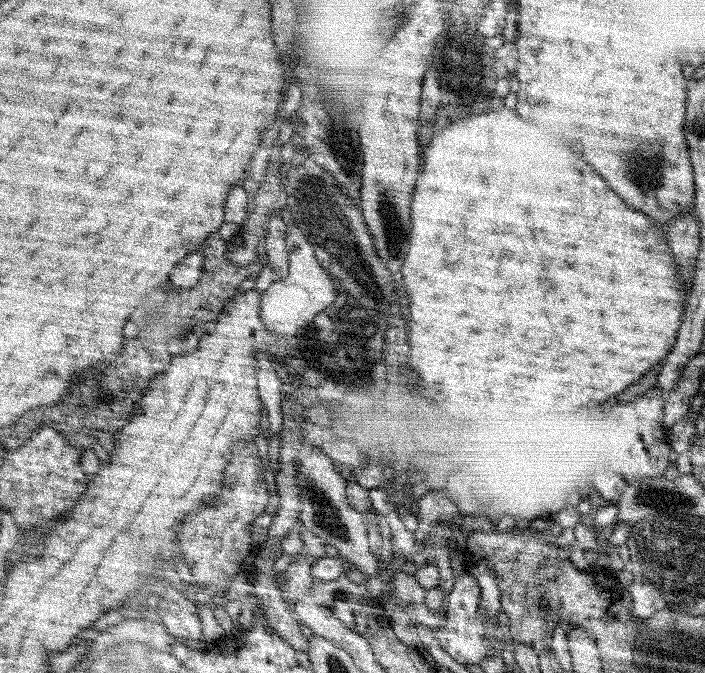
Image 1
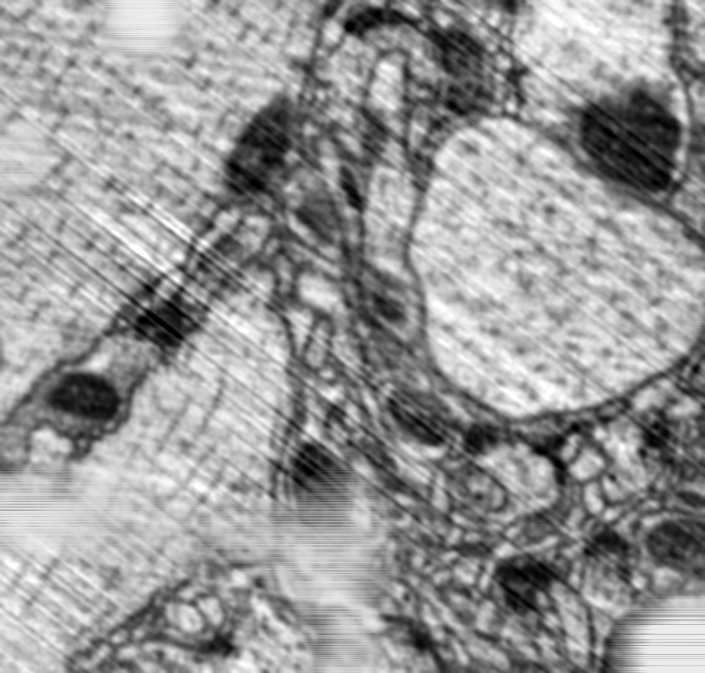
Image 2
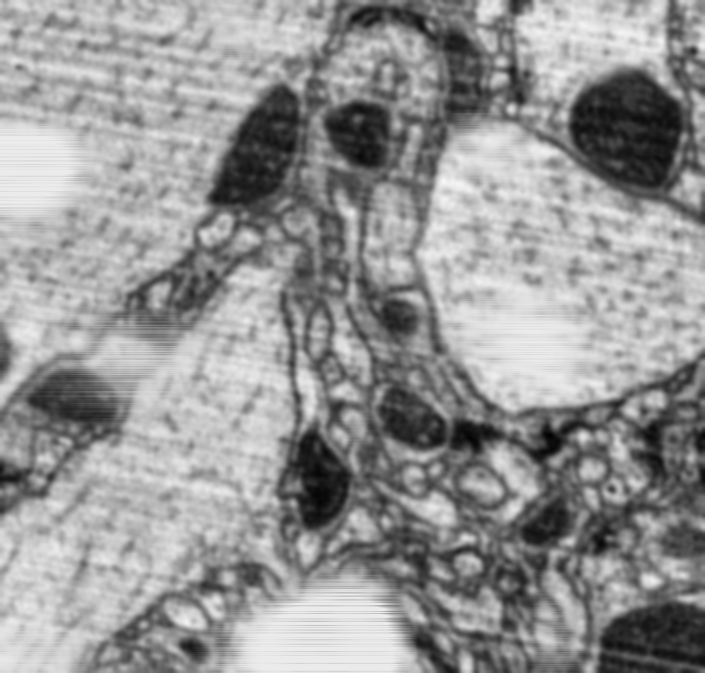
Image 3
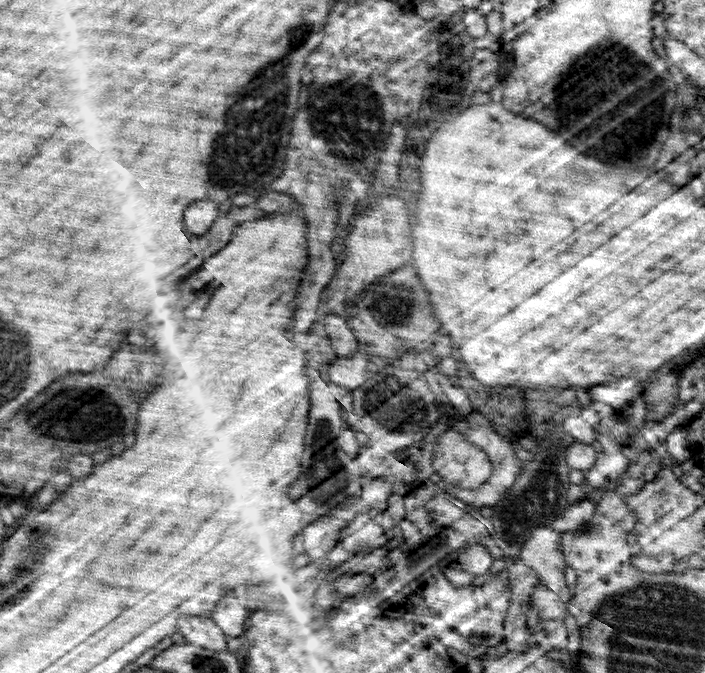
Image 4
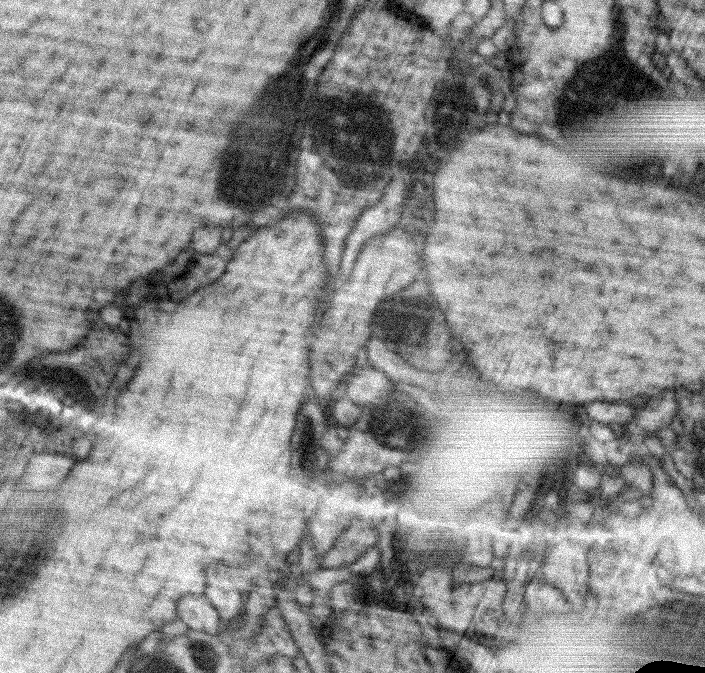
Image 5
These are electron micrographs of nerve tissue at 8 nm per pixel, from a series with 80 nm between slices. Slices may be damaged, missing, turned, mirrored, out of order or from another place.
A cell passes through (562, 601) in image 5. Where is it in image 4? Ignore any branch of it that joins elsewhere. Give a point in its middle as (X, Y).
(550, 606)

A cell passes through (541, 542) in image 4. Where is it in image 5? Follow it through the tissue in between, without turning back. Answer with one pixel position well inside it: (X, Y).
(567, 567)

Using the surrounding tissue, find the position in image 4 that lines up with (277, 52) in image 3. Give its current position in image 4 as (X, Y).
(263, 34)

